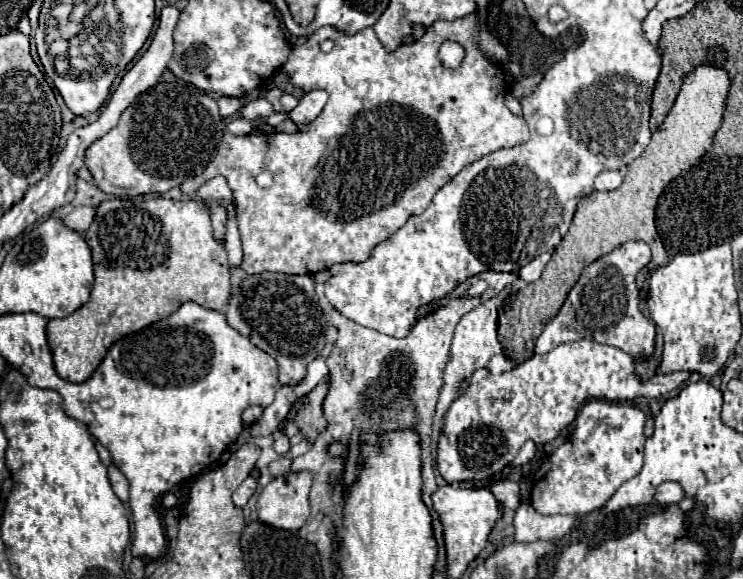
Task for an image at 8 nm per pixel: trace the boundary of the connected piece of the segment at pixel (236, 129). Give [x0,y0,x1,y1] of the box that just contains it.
[226,118,256,136]

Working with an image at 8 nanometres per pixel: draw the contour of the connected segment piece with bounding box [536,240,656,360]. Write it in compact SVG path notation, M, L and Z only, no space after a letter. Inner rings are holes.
M630 240L586 266L556 318L552 318L538 336L536 354L546 354L564 342L588 338L600 344L618 346L634 360L650 360L654 354L656 326L638 310L638 288L634 284L636 274L648 262L650 246L642 240Z

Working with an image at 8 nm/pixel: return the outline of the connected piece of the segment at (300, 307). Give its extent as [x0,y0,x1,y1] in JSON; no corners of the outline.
[226,272,324,384]

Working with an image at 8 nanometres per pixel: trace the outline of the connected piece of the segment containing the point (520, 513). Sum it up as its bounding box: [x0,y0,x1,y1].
[514,502,580,542]

